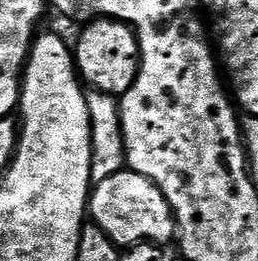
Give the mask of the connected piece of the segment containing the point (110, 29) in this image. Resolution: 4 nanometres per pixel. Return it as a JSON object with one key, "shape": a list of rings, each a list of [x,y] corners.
{"shape":[[[93,20],[73,44],[75,66],[88,89],[121,98],[139,73],[139,43],[135,31],[119,20]]]}

